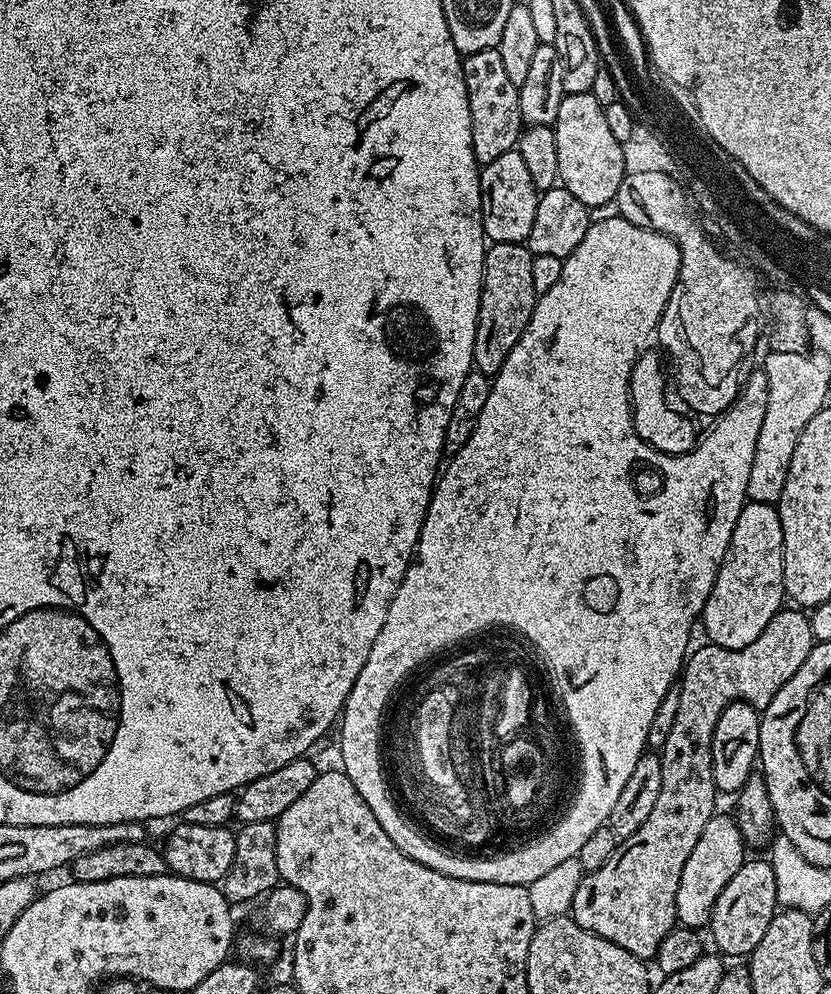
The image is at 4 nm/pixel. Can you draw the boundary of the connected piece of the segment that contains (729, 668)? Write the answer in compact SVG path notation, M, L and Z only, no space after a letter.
M788 606L777 612L774 618L770 618L766 630L762 630L762 634L758 634L758 638L754 638L750 646L726 649L708 642L705 643L705 648L700 648L697 652L695 649L687 657L678 680L682 694L682 699L678 701L678 714L674 717L674 726L664 747L658 752L662 762L662 790L658 794L658 802L650 818L646 818L646 822L642 822L642 826L638 826L634 834L623 837L617 843L606 866L587 873L582 882L578 882L570 913L578 926L614 942L614 946L622 946L622 950L634 954L640 960L648 962L655 957L662 938L666 938L666 934L670 934L678 924L676 899L678 881L682 878L682 866L686 866L690 850L694 850L706 822L710 822L710 818L717 811L718 793L712 769L712 735L722 710L733 700L744 700L757 710L770 706L774 694L778 694L778 690L782 690L782 686L786 686L786 682L790 682L790 678L798 674L798 669L802 662L806 662L813 643L807 615Z

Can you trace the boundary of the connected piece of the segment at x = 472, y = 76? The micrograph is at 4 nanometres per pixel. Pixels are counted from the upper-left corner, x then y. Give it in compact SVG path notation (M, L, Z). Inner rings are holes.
M499 47L469 52L463 57L466 94L470 102L470 122L472 123L472 145L477 165L494 162L494 158L513 151L525 127L520 109L520 90L510 82L502 63Z

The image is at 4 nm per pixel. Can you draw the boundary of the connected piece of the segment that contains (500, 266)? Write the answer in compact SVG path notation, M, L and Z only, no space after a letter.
M523 243L487 245L484 254L484 281L480 291L480 309L476 323L476 337L472 351L475 371L492 378L502 370L502 362L514 350L518 338L530 322L538 293L534 290L534 277L530 275L533 254Z

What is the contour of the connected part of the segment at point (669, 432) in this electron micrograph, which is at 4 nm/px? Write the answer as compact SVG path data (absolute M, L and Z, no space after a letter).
M643 353L632 367L629 380L629 403L632 405L632 420L635 422L635 432L659 452L670 456L681 456L695 449L696 432L687 415L675 414L670 410L665 398L666 370L663 361L654 354Z

